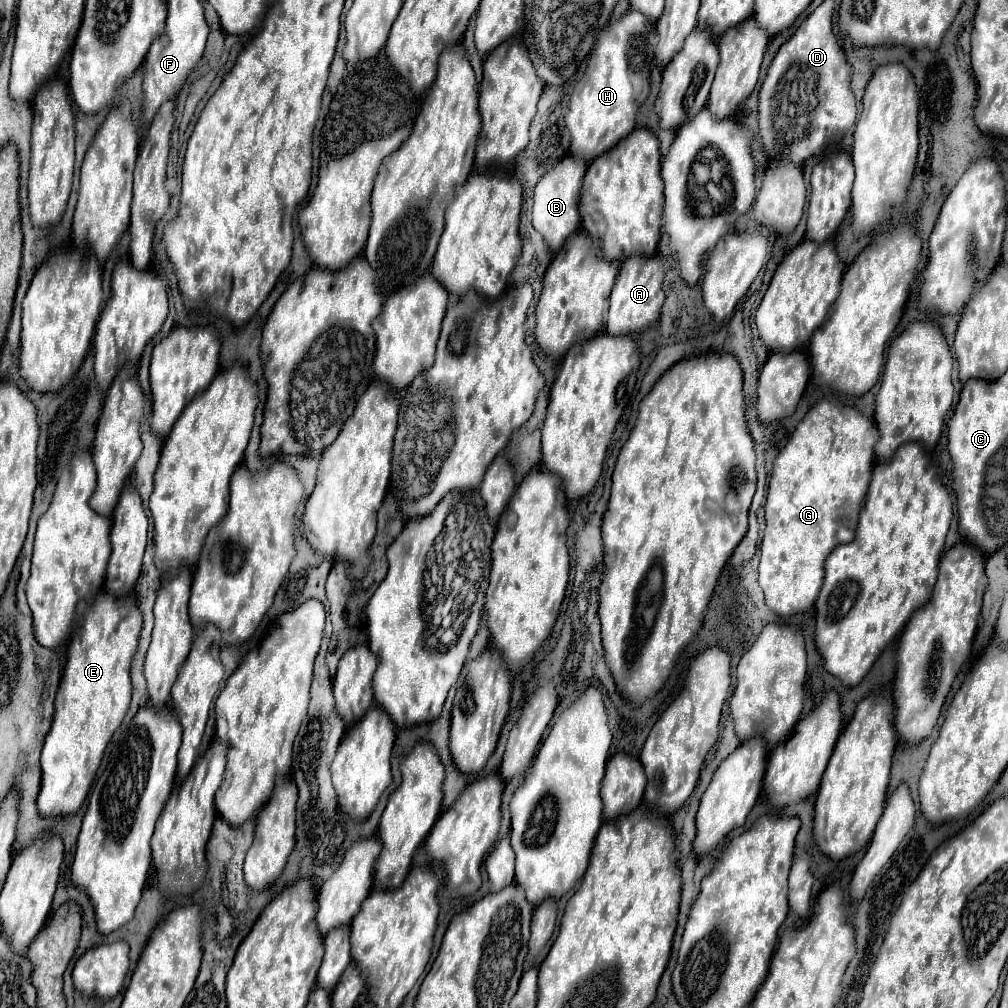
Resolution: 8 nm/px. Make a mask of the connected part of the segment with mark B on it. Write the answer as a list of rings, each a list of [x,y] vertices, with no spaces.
[[[566,156],[562,158],[552,170],[548,170],[534,190],[534,208],[532,208],[532,226],[542,234],[548,250],[554,254],[558,252],[566,238],[578,230],[580,226],[580,214],[578,214],[578,200],[580,200],[580,188],[582,178],[586,174],[586,162],[582,158]]]

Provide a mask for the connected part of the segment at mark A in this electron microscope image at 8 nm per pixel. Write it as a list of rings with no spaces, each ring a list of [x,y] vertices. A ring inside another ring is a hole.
[[[632,256],[628,258],[618,274],[618,280],[610,294],[610,312],[606,322],[606,332],[612,336],[622,334],[636,334],[658,320],[660,308],[664,304],[664,262],[660,258],[640,258]]]

